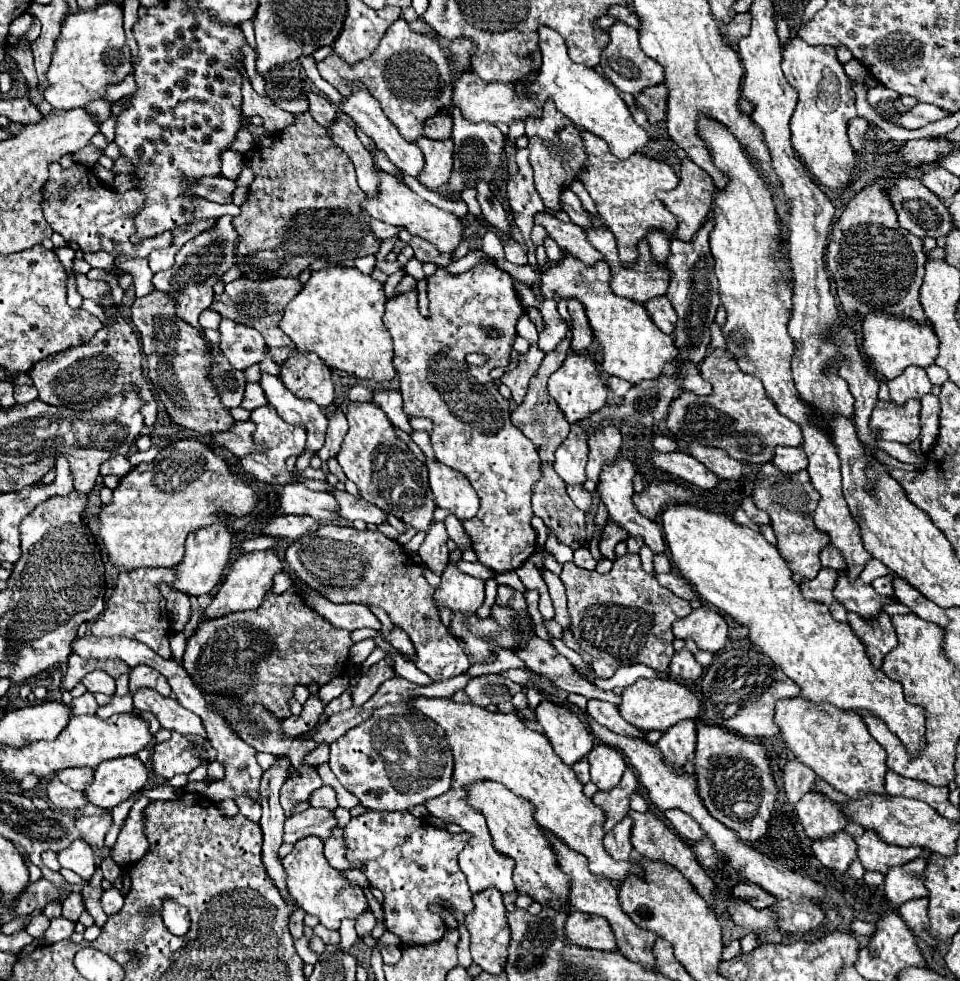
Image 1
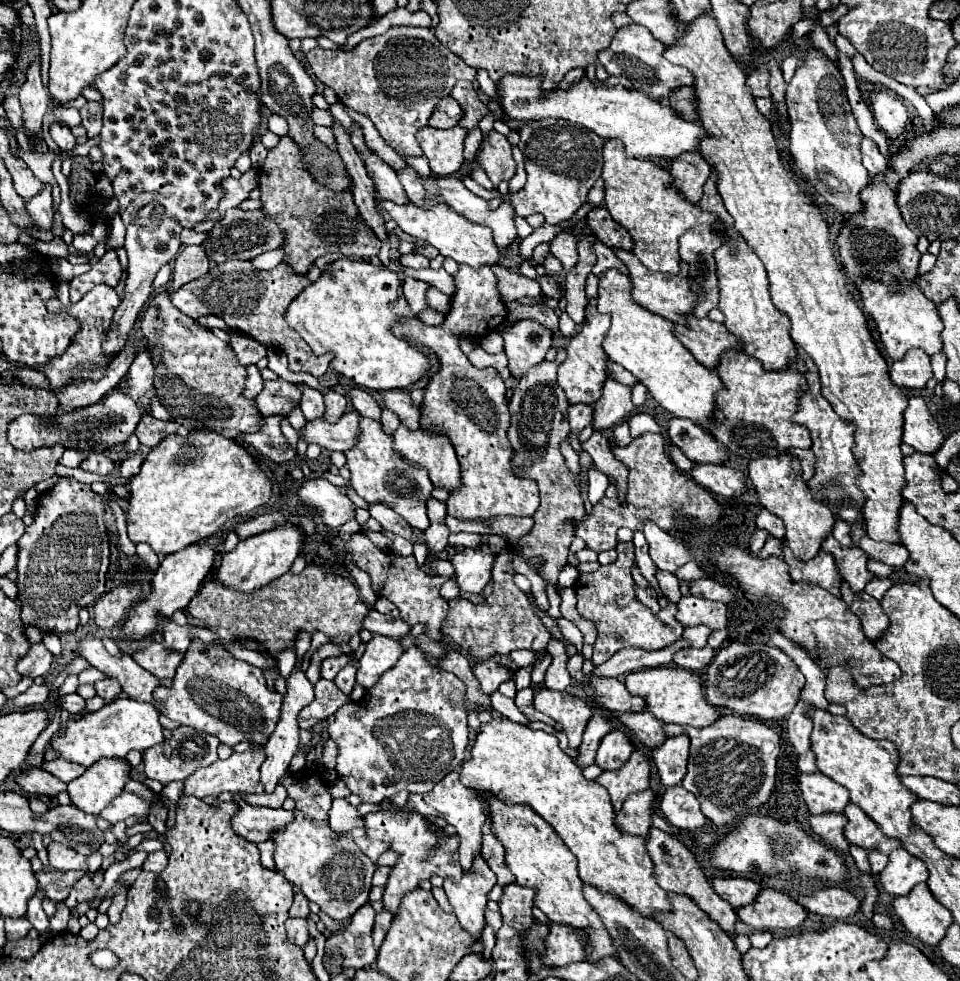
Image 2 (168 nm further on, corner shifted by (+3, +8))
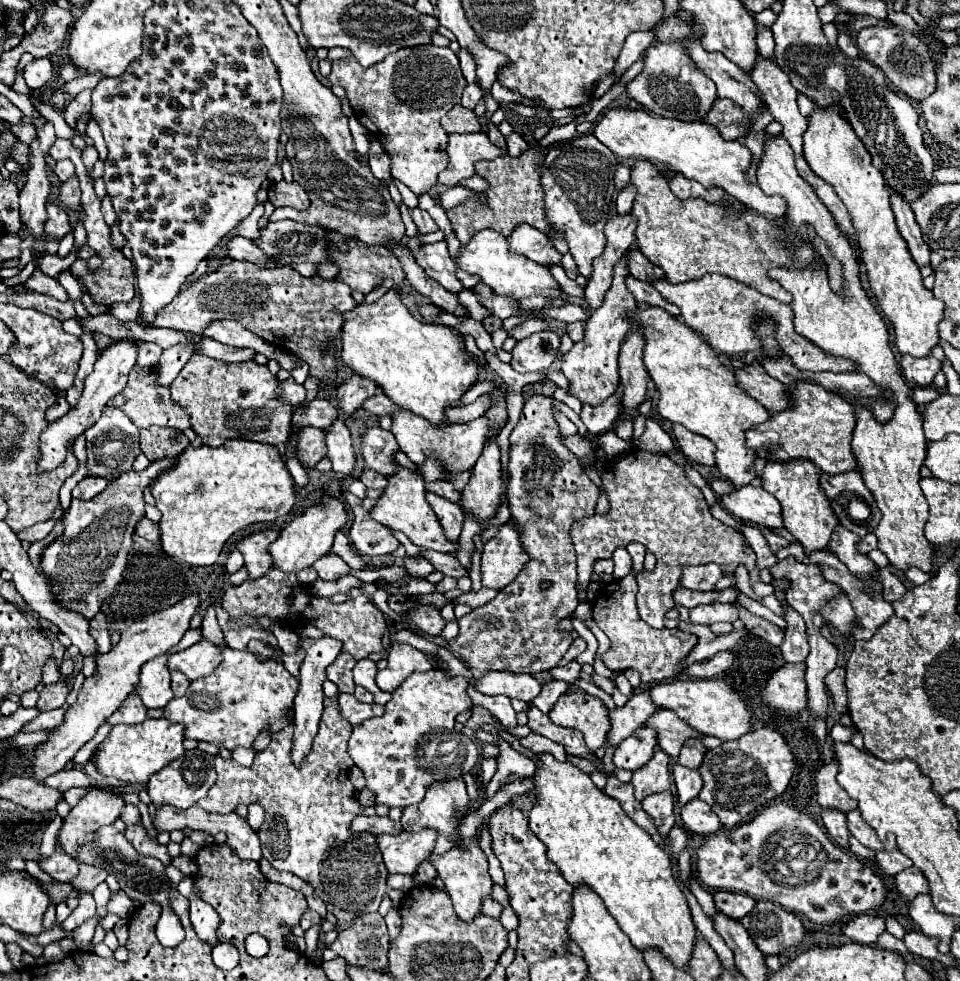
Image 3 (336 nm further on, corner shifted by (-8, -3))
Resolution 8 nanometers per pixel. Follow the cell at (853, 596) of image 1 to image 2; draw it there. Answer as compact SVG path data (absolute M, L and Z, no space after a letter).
M832 535L826 537L826 541L822 543L822 549L830 555L834 555L838 573L842 579L848 581L850 589L854 593L864 591L866 583L872 581L872 573L866 569L866 555L860 547L842 547L838 541L834 541Z

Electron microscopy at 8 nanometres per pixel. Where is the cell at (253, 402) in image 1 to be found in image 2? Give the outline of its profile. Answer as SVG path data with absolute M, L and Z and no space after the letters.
M284 379L264 381L262 393L254 401L262 415L288 415L290 409L300 401L300 391L294 383Z

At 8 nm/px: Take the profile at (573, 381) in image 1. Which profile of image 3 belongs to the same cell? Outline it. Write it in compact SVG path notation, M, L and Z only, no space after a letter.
M621 258L621 262L615 266L613 284L607 290L603 304L589 316L589 320L585 324L585 336L583 336L583 340L579 340L577 344L573 344L573 348L563 358L561 372L571 382L571 392L569 394L575 396L575 398L579 398L583 404L597 406L605 398L609 398L611 394L615 394L615 390L619 386L617 352L619 352L619 348L621 348L627 332L631 330L629 328L629 310L633 312L633 308L637 306L637 302L633 300L633 294L625 288L625 276L629 276L627 258Z

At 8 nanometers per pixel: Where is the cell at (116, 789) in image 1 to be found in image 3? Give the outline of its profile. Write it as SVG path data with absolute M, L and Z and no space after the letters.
M103 790L87 792L87 796L83 796L79 804L65 816L63 826L57 832L57 844L67 856L77 858L81 844L93 840L97 828L113 824L119 818L123 806L125 802L117 794Z

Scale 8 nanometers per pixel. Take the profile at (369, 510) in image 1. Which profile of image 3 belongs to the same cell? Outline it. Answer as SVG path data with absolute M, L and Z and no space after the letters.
M421 550L421 554L435 566L435 570L443 572L445 576L453 576L455 580L467 576L467 568L453 556L453 554L443 554L443 552L427 552Z

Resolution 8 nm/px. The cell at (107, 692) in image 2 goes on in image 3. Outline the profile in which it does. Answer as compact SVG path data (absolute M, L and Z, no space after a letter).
M131 694L117 712L113 712L107 722L109 724L139 724L147 718L147 708L145 704L141 702L141 698L137 694Z

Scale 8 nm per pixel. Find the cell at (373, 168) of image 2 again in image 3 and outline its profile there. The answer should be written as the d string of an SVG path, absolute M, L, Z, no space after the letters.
M419 208L409 210L409 212L411 212L413 220L415 220L415 226L417 226L419 234L429 234L429 232L437 232L437 230L439 230L439 226L435 226L433 218L431 218L427 212L423 212L423 210L419 210Z

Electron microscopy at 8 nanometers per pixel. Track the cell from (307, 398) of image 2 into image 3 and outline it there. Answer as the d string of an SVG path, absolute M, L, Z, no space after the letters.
M337 420L327 430L325 442L327 442L327 458L333 462L333 470L341 472L345 476L353 476L357 452L353 448L351 434L349 434L349 430L347 430L343 420Z

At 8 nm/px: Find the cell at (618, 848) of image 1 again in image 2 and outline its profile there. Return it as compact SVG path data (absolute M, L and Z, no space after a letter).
M650 789L632 793L614 817L618 829L626 835L644 835L646 837L648 827L652 825L652 821L650 821L652 803L654 803L654 793Z

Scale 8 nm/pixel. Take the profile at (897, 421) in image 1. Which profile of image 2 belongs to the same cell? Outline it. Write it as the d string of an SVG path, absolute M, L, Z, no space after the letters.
M910 397L904 411L904 435L902 441L916 451L934 453L942 445L942 433L934 415L930 413L924 397Z

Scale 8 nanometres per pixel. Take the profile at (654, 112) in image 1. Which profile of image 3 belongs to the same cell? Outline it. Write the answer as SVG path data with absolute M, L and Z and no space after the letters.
M715 100L713 108L707 114L707 122L715 126L725 140L737 140L749 134L751 118L741 110L733 100Z

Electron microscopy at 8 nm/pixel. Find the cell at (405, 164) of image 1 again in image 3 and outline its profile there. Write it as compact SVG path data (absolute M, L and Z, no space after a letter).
M521 224L519 228L515 228L507 242L511 252L523 254L541 266L561 266L563 254L555 250L547 234L531 228L529 224Z

